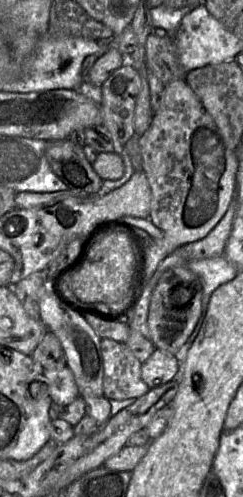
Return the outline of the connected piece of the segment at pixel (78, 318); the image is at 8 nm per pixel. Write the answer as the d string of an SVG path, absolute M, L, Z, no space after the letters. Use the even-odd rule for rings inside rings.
M50 284L39 299L39 314L40 321L60 341L65 352L66 365L74 375L79 394L83 397L104 396L104 365L101 353L101 337L85 320L83 315L69 309L56 299L50 290Z

